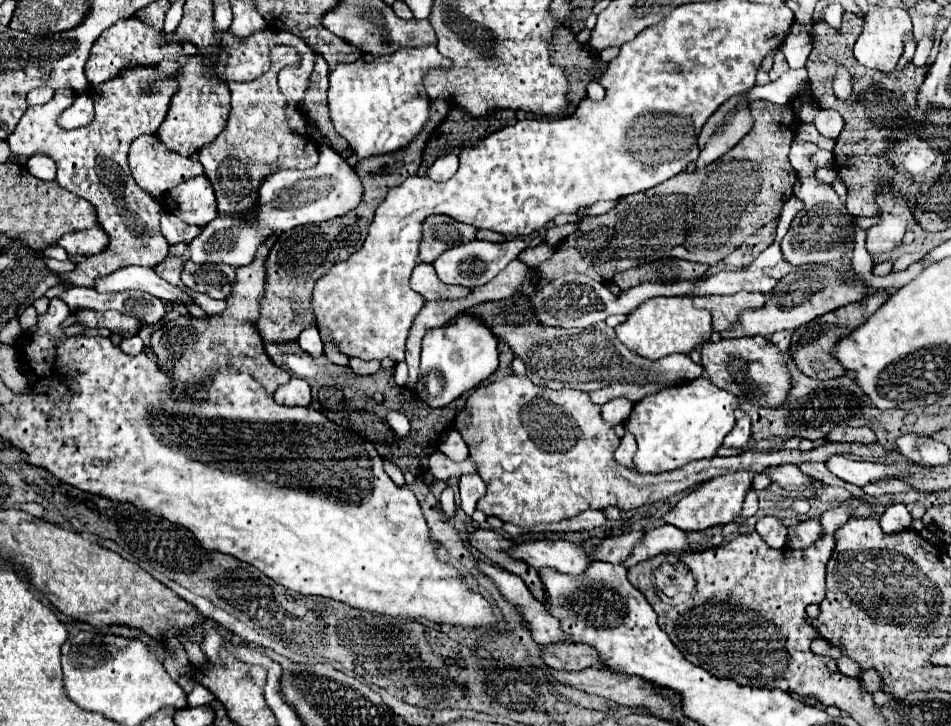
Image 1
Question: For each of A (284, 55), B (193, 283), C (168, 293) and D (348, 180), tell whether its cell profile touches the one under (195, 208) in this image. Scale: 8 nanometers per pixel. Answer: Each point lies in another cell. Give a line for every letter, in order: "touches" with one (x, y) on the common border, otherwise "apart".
A: touches (213, 191)
B: apart
C: apart
D: touches (210, 221)

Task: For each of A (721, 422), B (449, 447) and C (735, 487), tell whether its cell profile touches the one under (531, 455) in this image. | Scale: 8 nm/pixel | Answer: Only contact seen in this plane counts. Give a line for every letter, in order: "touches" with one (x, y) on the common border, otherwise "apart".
A: touches (671, 470)
B: touches (464, 441)
C: touches (725, 474)

